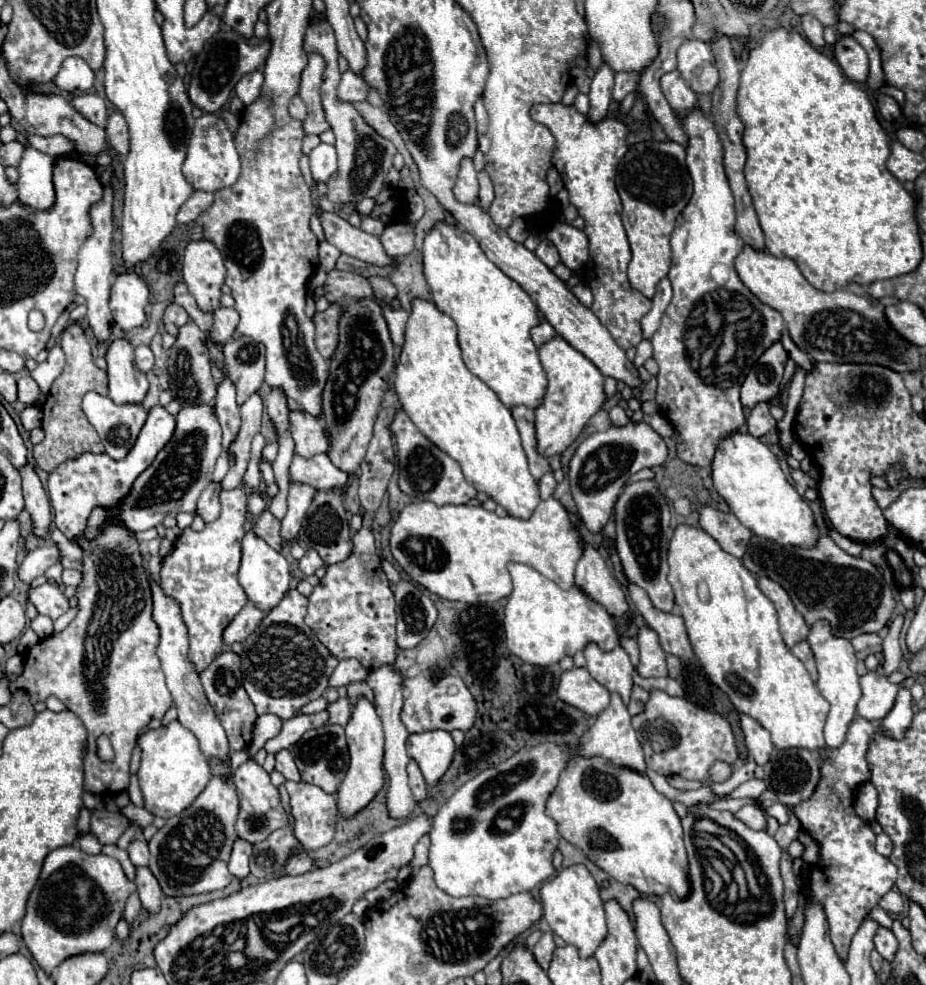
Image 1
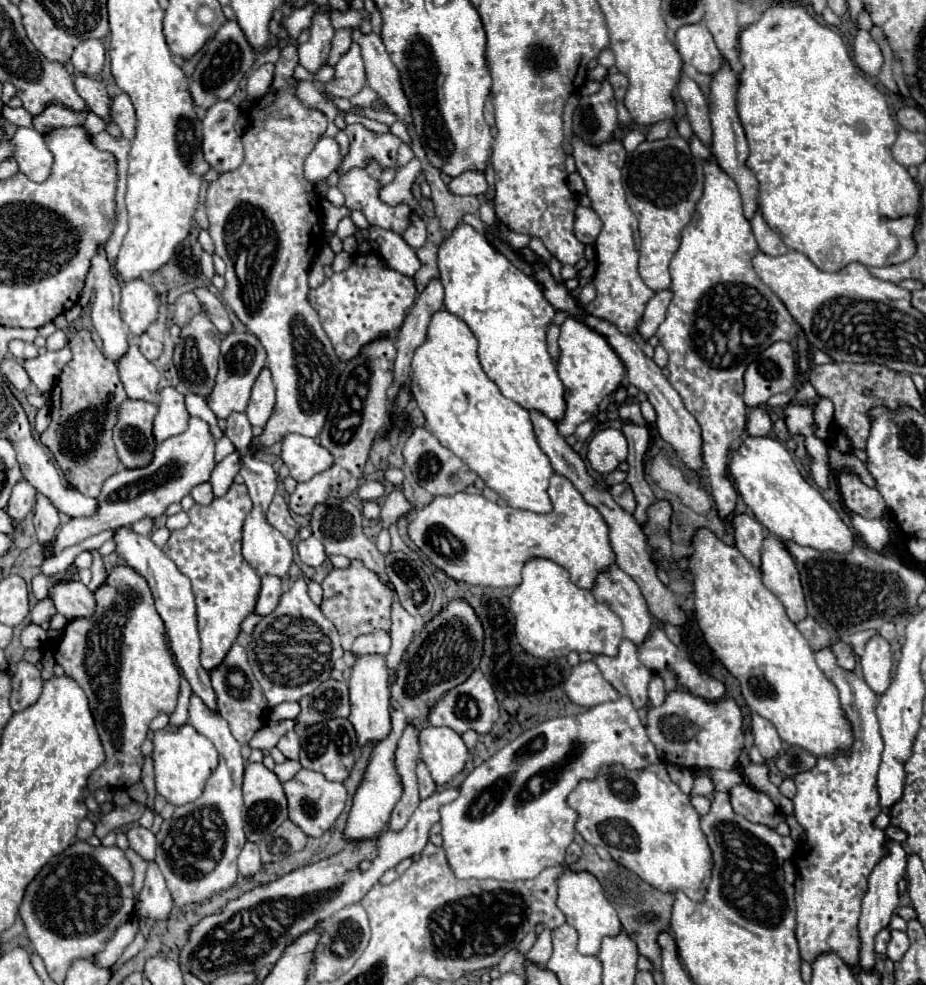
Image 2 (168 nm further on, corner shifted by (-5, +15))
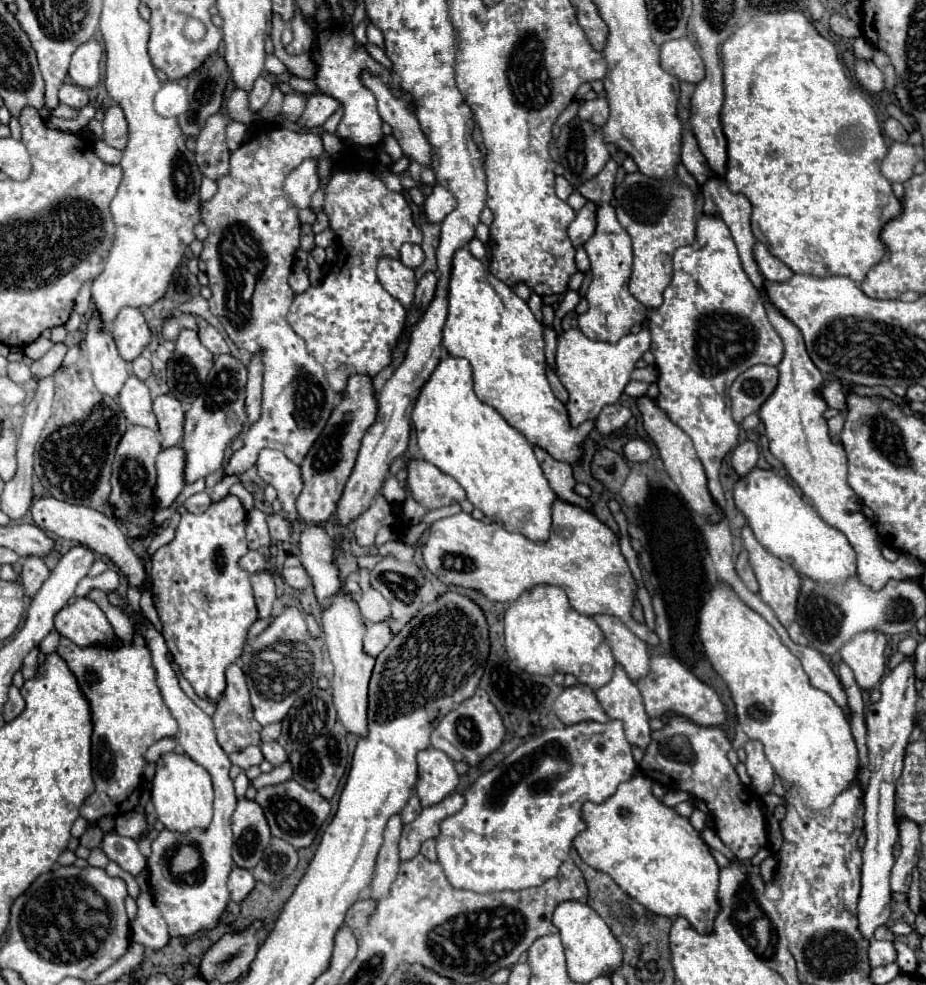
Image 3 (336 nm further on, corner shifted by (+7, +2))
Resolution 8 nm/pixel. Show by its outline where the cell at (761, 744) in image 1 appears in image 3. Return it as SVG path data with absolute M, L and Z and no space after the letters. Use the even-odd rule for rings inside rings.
M748 741L744 749L746 749L746 755L748 755L746 769L748 769L748 775L752 779L754 791L758 795L770 793L772 787L774 787L774 769L768 763L762 745L758 741Z

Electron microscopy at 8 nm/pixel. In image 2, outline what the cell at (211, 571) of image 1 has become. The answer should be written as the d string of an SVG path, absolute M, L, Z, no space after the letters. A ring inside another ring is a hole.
M232 484L222 498L206 508L194 504L188 510L190 524L174 530L164 546L164 554L190 578L198 608L198 634L202 642L202 666L216 668L240 632L240 622L254 610L260 590L260 576L242 558L242 524L252 502L244 484Z

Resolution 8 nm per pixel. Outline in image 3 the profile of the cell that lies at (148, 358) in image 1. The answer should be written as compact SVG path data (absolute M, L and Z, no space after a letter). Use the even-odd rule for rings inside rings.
M140 355L138 359L132 361L132 373L140 379L140 381L146 381L150 377L150 371L152 371L152 365L150 365L150 359Z

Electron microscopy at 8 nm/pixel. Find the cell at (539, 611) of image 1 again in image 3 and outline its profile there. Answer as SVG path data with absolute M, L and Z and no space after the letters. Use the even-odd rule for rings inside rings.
M538 585L514 601L504 617L506 653L510 661L532 675L572 673L592 691L604 687L614 673L616 661L604 639L604 633L592 617L572 609L564 589L556 585Z

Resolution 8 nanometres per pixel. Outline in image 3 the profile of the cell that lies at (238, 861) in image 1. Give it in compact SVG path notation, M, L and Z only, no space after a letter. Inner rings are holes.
M234 867L232 873L230 873L230 879L228 879L228 889L230 889L230 899L240 903L244 901L244 897L254 889L256 881L252 877L252 873L248 869L240 869L240 867Z

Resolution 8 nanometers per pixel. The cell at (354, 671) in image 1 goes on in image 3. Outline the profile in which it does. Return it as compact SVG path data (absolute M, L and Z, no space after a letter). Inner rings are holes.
M388 621L370 623L366 637L364 637L364 651L372 657L378 657L378 653L384 651L384 647L390 643L390 639L392 639L392 629L390 629Z

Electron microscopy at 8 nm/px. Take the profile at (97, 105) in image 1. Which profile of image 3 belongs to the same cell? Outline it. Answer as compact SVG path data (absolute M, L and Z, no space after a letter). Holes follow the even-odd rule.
M64 83L64 85L60 87L60 103L70 105L70 107L76 107L76 109L82 109L84 105L88 105L88 95L86 95L86 91L80 89L78 85Z

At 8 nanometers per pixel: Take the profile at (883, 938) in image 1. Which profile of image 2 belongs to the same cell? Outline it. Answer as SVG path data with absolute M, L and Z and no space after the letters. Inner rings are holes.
M890 928L890 934L892 934L892 938L890 938L890 942L888 942L888 958L890 960L894 960L894 962L898 962L902 956L904 956L904 952L908 950L908 936L906 936L906 932L900 932L900 930L892 930Z

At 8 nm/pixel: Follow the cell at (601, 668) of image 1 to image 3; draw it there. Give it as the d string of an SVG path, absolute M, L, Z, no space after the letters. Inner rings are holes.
M616 665L612 681L596 691L596 697L610 719L624 723L628 743L646 751L652 741L648 715L644 711L638 687L628 679L620 665Z

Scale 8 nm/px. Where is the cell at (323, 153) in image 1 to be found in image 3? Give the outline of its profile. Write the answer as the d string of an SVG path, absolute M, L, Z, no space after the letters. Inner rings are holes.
M308 159L304 161L302 165L298 165L284 181L284 195L288 197L288 201L292 205L296 205L298 209L298 221L299 220L299 211L301 209L306 209L310 205L310 197L312 193L320 187L320 179L316 175L316 161L314 159Z

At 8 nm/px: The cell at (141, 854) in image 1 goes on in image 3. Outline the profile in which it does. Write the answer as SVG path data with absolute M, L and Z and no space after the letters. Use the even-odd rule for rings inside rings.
M110 831L102 839L102 851L108 855L110 861L118 863L130 875L138 875L146 867L144 855L138 851L136 839L120 837L118 833Z

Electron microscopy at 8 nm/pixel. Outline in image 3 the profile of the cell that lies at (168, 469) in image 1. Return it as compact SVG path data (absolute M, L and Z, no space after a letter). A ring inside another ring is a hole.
M170 447L164 449L158 459L156 459L156 469L158 469L158 483L156 483L156 497L158 497L158 507L170 507L178 493L184 487L184 449L182 447Z

